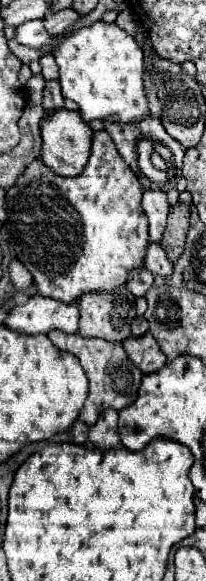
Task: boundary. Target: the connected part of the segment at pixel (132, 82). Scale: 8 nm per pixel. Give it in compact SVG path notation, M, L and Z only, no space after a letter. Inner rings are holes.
M34 19L30 23L16 27L16 41L32 49L40 49L44 45L58 41L52 47L52 55L56 59L60 73L62 95L64 99L78 103L82 119L104 121L114 117L120 123L128 123L138 121L150 113L142 85L144 51L136 43L136 39L126 31L122 31L116 23L96 21L88 27L76 29L70 35L56 37L46 31L42 19Z

